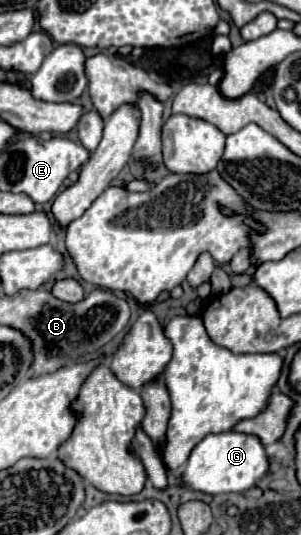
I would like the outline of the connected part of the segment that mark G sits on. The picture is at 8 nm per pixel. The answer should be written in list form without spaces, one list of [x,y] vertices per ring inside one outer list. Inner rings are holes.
[[[226,431],[206,435],[192,451],[190,459],[180,471],[182,481],[202,493],[220,495],[220,493],[242,493],[252,489],[264,475],[270,473],[270,461],[266,449],[256,435]]]

